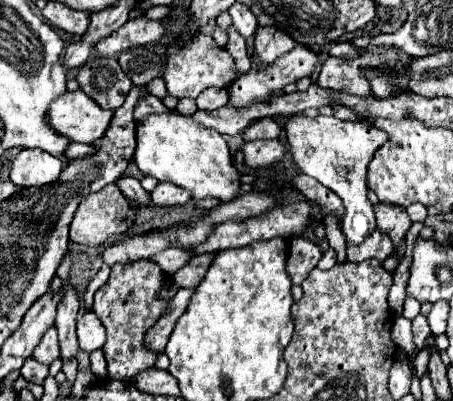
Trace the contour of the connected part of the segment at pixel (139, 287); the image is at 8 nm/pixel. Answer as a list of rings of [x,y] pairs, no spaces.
[[[138,260],[136,264],[128,264],[128,268],[116,264],[116,268],[112,268],[110,272],[108,282],[96,290],[92,310],[96,312],[108,334],[102,350],[108,362],[108,376],[112,380],[130,380],[138,372],[154,366],[156,354],[144,348],[144,334],[168,308],[168,300],[162,300],[158,296],[158,290],[164,286],[164,282],[166,276],[158,264],[150,260]]]

